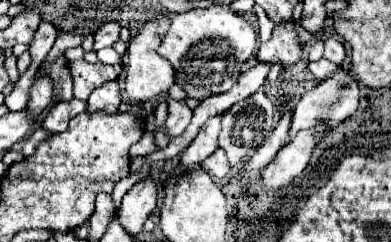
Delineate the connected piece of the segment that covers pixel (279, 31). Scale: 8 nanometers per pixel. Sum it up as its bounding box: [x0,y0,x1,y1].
[257,19,303,69]

